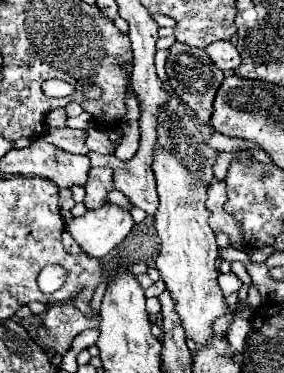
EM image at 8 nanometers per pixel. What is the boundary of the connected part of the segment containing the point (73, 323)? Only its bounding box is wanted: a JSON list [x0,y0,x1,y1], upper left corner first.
[38,306,101,356]

